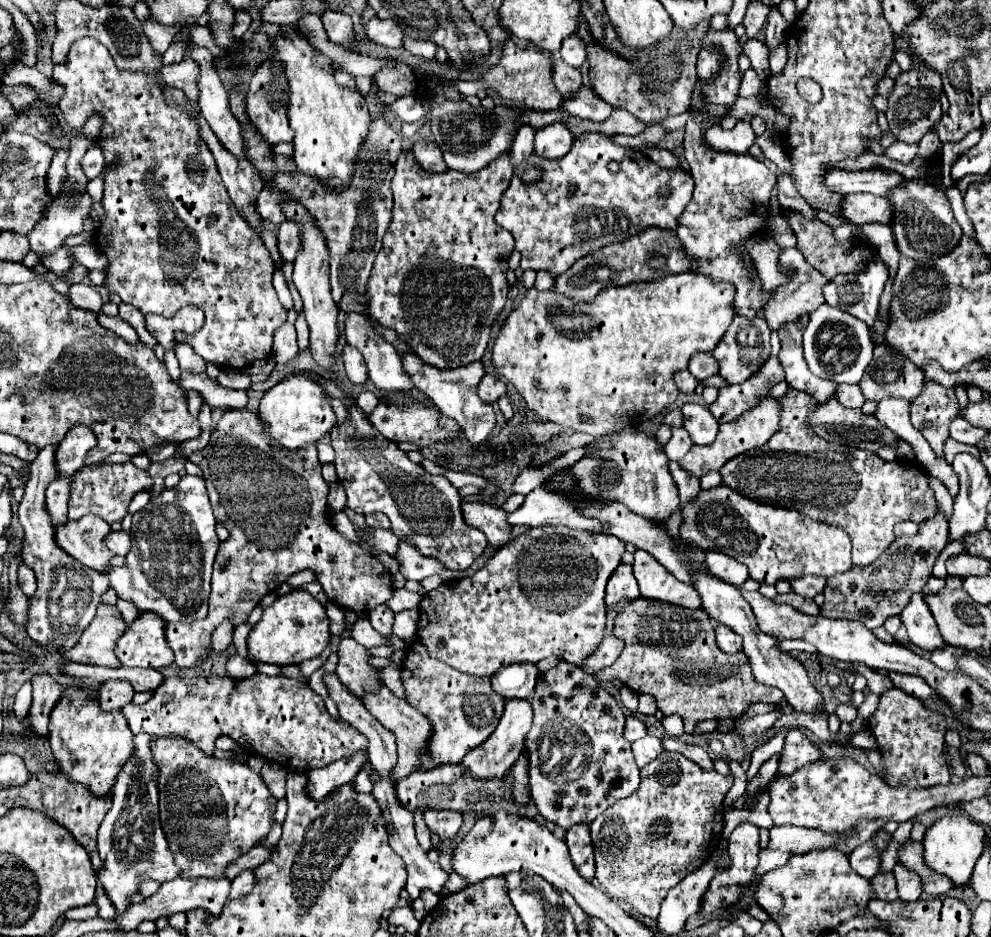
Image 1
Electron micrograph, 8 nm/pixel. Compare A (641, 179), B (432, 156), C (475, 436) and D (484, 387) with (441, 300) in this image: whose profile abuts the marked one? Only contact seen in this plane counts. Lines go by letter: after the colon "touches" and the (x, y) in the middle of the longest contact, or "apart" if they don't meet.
A: touches (499, 208)
B: touches (423, 168)
C: touches (438, 367)
D: apart

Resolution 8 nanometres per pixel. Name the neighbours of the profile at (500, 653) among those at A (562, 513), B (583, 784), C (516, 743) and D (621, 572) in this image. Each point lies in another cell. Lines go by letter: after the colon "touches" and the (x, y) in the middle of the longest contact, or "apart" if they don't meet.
A: touches (565, 525)
B: touches (571, 663)
C: apart
D: touches (606, 585)

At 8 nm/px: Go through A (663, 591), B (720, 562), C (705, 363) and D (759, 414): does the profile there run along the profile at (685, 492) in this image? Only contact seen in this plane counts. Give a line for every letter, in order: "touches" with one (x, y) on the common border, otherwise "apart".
A: apart
B: apart
C: apart
D: touches (687, 471)

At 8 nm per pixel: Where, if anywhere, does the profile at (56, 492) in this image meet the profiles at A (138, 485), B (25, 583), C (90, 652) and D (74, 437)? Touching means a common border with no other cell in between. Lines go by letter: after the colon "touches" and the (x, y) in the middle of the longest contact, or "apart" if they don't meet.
A: touches (68, 503)
B: apart
C: apart
D: touches (64, 478)

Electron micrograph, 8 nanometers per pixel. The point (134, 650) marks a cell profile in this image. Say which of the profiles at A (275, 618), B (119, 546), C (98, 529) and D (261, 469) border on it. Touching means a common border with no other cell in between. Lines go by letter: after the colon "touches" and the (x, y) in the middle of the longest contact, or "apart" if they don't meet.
A: apart
B: apart
C: apart
D: touches (168, 643)

